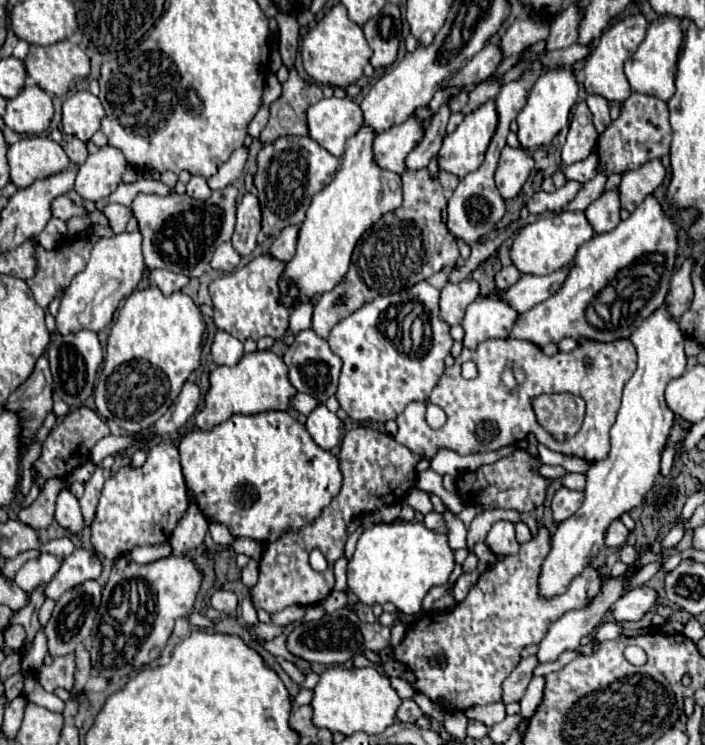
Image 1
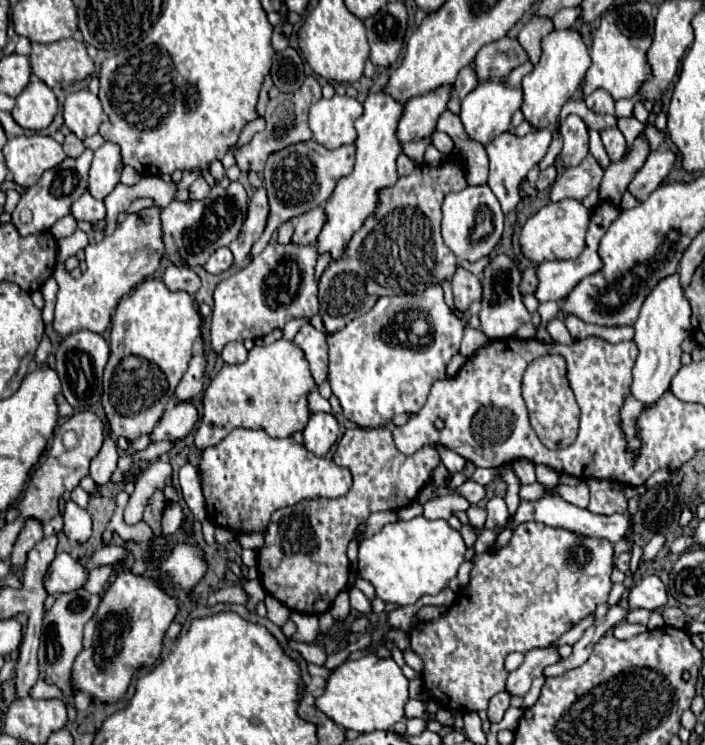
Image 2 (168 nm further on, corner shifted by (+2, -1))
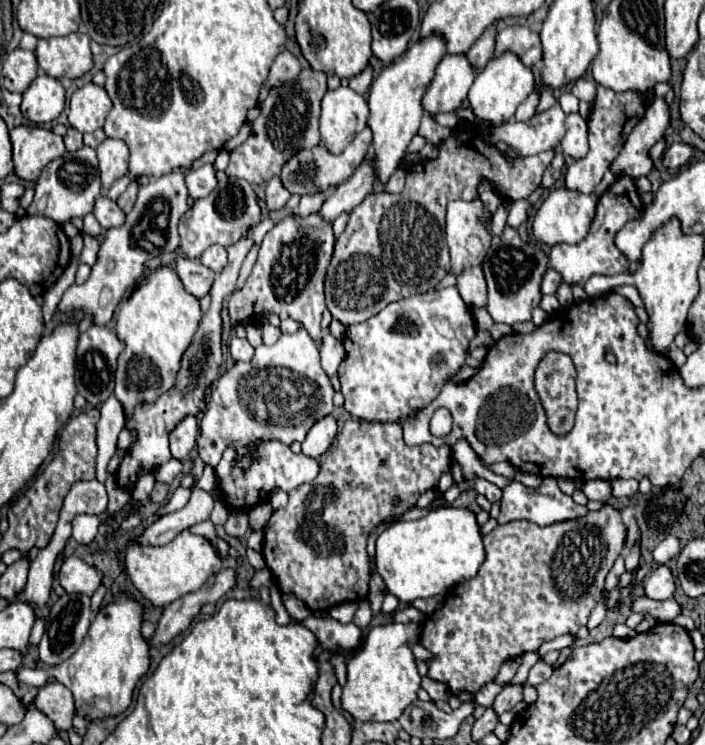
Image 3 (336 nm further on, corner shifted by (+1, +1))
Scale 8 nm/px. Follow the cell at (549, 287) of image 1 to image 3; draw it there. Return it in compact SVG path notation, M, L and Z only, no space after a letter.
M619 176L607 192L601 194L597 204L597 216L591 224L589 234L579 244L555 244L549 254L549 264L557 272L561 272L563 280L571 286L585 284L593 274L601 276L615 276L629 272L629 258L615 246L615 234L629 222L639 220L643 212L643 204L635 186L635 180L631 176Z

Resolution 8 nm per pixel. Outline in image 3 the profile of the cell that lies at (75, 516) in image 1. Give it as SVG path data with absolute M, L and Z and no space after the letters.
M81 514L73 520L73 538L79 544L91 544L97 536L97 530L99 530L99 518L97 516Z

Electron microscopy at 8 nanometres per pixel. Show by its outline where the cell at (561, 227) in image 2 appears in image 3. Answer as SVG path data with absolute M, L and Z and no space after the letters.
M565 186L549 192L549 196L543 200L541 208L535 214L533 234L549 246L555 246L555 244L561 244L561 242L567 242L567 244L581 242L585 238L585 234L589 232L589 224L593 222L597 200L599 200L599 196L593 194L593 192L581 194L581 192L569 190Z

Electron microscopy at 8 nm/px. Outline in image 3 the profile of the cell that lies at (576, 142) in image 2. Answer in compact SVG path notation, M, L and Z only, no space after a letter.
M569 114L565 120L567 134L561 140L563 154L579 160L587 154L589 144L587 144L587 122L579 114Z

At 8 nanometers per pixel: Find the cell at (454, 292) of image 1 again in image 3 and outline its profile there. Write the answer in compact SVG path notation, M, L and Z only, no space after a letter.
M473 266L467 272L457 276L457 290L463 298L463 302L475 310L487 304L487 284L481 266Z

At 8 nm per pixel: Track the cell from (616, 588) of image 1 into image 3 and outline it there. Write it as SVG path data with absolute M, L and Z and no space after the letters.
M505 684L503 686L503 692L495 698L495 702L491 704L491 708L497 712L497 716L501 716L503 712L511 710L517 702L523 700L523 686L517 684L517 686L511 686L511 684Z

